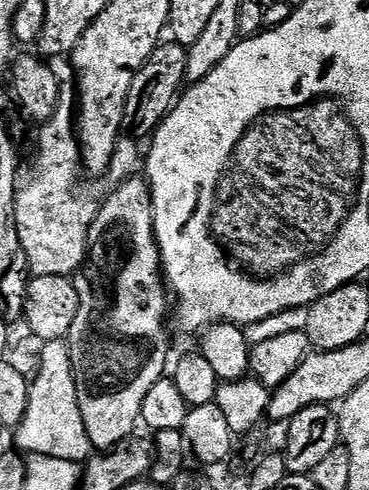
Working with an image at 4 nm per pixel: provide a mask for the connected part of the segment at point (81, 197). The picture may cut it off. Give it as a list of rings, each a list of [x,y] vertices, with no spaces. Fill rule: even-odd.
[[[64,77],[58,86],[54,114],[38,129],[37,152],[27,186],[25,182],[17,192],[17,230],[28,258],[30,273],[34,277],[70,277],[82,269],[87,259],[88,232],[101,206],[115,187],[136,177],[143,164],[143,154],[141,150],[139,152],[140,143],[130,136],[120,137],[110,160],[110,168],[102,176],[85,179],[85,184],[81,179],[82,158],[75,127],[77,105],[76,79]]]

